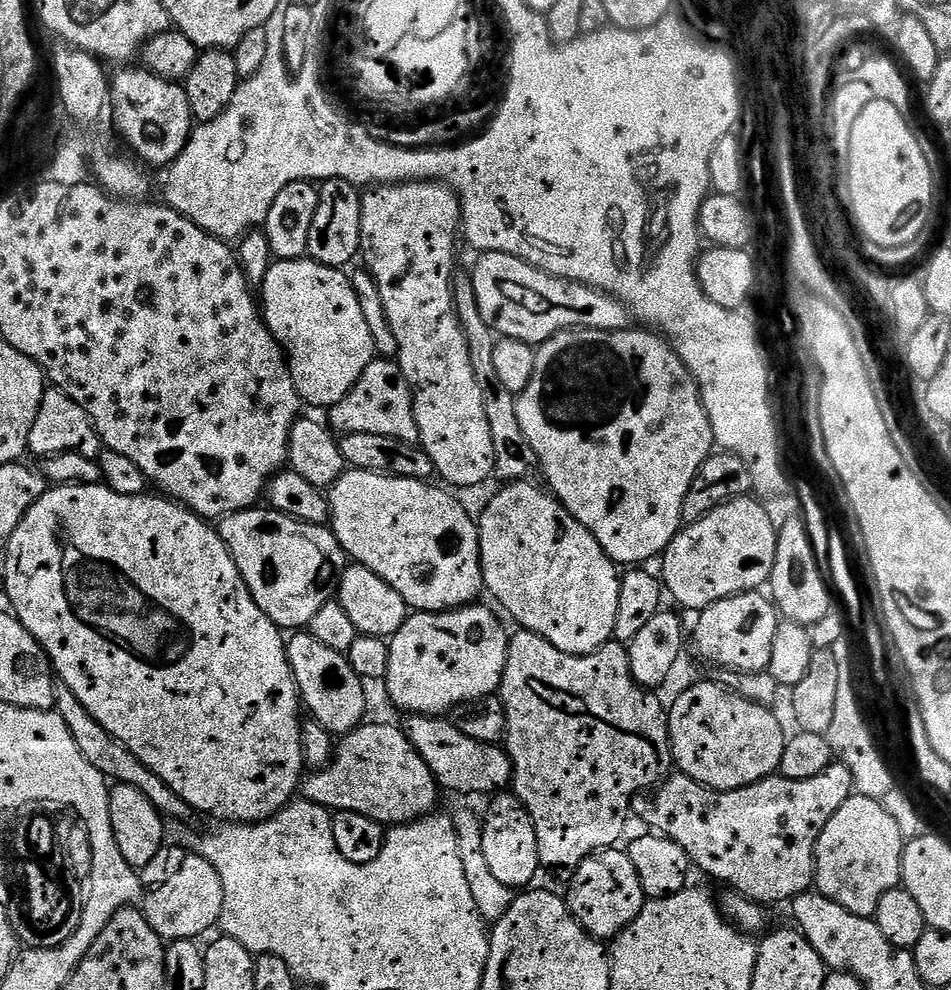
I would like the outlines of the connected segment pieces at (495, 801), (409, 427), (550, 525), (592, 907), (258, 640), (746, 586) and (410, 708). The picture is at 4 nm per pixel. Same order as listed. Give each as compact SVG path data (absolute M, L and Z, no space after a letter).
M496 794L489 800L492 801L488 804L488 813L484 812L482 816L482 852L486 856L487 865L499 882L513 890L527 889L536 871L542 868L534 822L524 804L514 794Z
M377 358L362 370L362 378L327 413L327 423L336 434L353 436L354 434L382 434L398 438L407 444L419 444L418 422L414 418L412 387L406 382L399 363L392 358Z
M508 482L501 488L504 489L485 506L484 513L478 516L480 565L482 566L484 587L487 595L492 595L520 623L517 625L521 629L546 638L546 642L550 642L558 650L562 650L566 654L574 654L575 656L588 656L591 652L598 651L602 645L609 643L613 639L614 618L618 618L618 594L620 593L621 573L618 571L616 561L611 560L604 553L602 546L594 538L594 534L590 534L590 530L586 530L586 526L582 526L582 522L575 520L565 510L563 504L552 495L551 491L545 490L543 487L541 487L542 489L535 488L532 482Z
M613 846L592 853L574 869L571 876L572 885L569 886L568 892L566 891L568 909L575 916L576 921L594 937L616 937L628 924L638 918L645 904L646 897L642 890L642 882L638 882L638 870L634 870L634 862L630 862L627 851L619 847Z
M103 483L52 486L49 487L42 498L38 498L38 502L34 502L34 506L30 506L30 510L22 518L22 522L18 522L18 530L14 530L14 534L10 538L7 548L3 549L4 592L8 595L9 602L12 603L10 608L16 619L21 620L24 623L24 629L44 647L45 654L52 661L52 667L55 675L58 677L59 683L70 686L70 690L78 698L78 702L82 702L82 706L86 706L86 710L90 710L92 717L114 739L128 747L130 754L134 754L134 758L138 758L138 762L142 762L150 771L158 774L158 778L162 778L162 782L166 782L166 786L170 786L170 790L174 790L174 794L178 794L178 798L182 798L189 809L197 808L198 811L205 812L208 816L217 816L220 822L258 824L262 820L268 820L271 816L278 815L280 811L293 803L294 797L301 787L302 775L300 776L300 771L305 771L306 768L304 755L302 754L302 734L300 733L302 701L300 698L300 689L296 687L296 679L288 661L285 633L256 605L254 598L250 594L250 590L246 586L246 582L242 578L242 574L238 570L238 566L234 562L234 558L230 554L230 550L222 542L219 531L213 525L211 528L208 524L211 523L207 519L197 516L195 512L188 511L187 508L177 504L175 500L169 500L160 494L127 496L126 494L118 494L113 488L109 488Z
M737 498L728 501L727 504L719 504L717 508L710 514L706 514L701 520L695 520L692 524L681 527L676 536L670 543L668 548L662 554L662 561L664 560L664 576L662 575L662 584L668 592L681 604L684 608L696 608L695 610L703 610L710 607L714 602L718 602L722 598L730 598L731 596L737 596L743 592L755 592L763 589L765 585L772 579L772 571L774 570L774 554L776 553L776 538L778 535L777 521L772 521L772 516L759 504L759 499L752 500L753 498Z
M473 602L464 605L463 608L454 608L450 612L417 612L413 611L404 625L392 635L388 640L388 649L390 650L390 666L386 677L388 684L388 696L404 711L404 714L419 714L422 716L439 717L441 714L451 713L461 704L470 704L472 701L480 701L485 697L491 697L500 687L500 679L504 676L504 667L508 657L508 642L510 639L509 629L504 629L504 624L488 608L483 608L483 603Z

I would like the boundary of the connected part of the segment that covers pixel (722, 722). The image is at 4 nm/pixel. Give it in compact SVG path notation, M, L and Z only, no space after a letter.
M718 682L692 684L667 709L670 756L683 775L708 788L733 792L779 769L786 731L771 707L728 692Z

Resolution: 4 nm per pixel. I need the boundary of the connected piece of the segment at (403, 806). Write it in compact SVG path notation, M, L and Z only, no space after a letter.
M365 722L360 727L354 729L339 741L338 747L335 749L332 763L323 770L316 770L311 773L312 777L305 779L302 784L303 799L312 800L316 804L323 804L329 810L336 812L357 812L371 820L377 820L380 824L385 826L399 826L402 824L409 824L412 820L419 820L421 816L427 816L433 811L432 808L436 804L436 792L438 793L438 785L436 783L436 775L430 770L430 766L426 766L426 762L414 750L414 746L409 742L403 727L395 728L392 724L371 724Z

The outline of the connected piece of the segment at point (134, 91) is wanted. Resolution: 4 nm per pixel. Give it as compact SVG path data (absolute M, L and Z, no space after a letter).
M140 66L131 68L120 70L110 80L110 108L112 104L116 128L121 138L133 148L131 151L145 165L168 166L178 159L192 136L194 113L189 93L177 81L156 76Z

